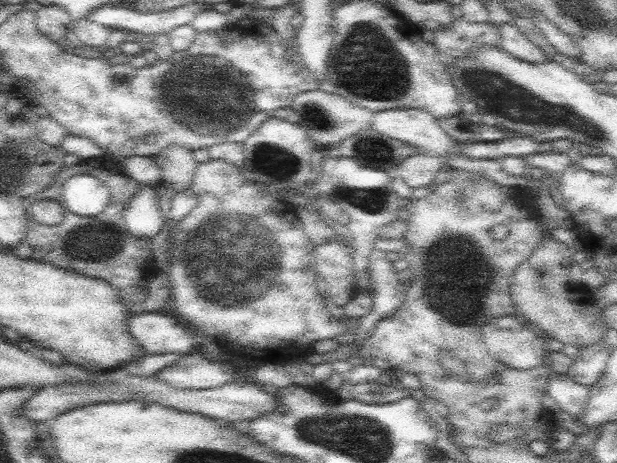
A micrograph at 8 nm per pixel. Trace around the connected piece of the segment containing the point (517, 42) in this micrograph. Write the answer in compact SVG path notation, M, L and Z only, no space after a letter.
M514 23L500 26L500 39L498 39L497 46L528 63L544 65L546 61L550 60L544 50L530 42L528 36L525 36L524 32L520 32L519 27Z

